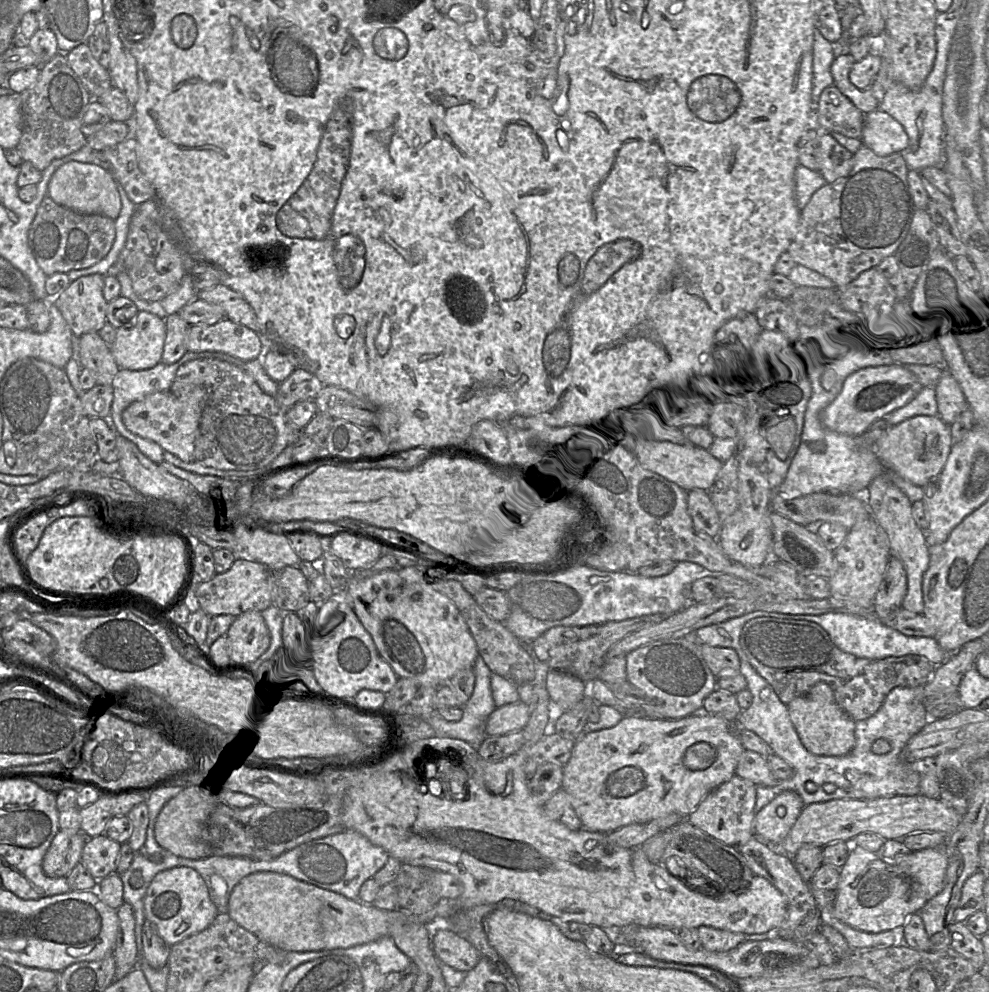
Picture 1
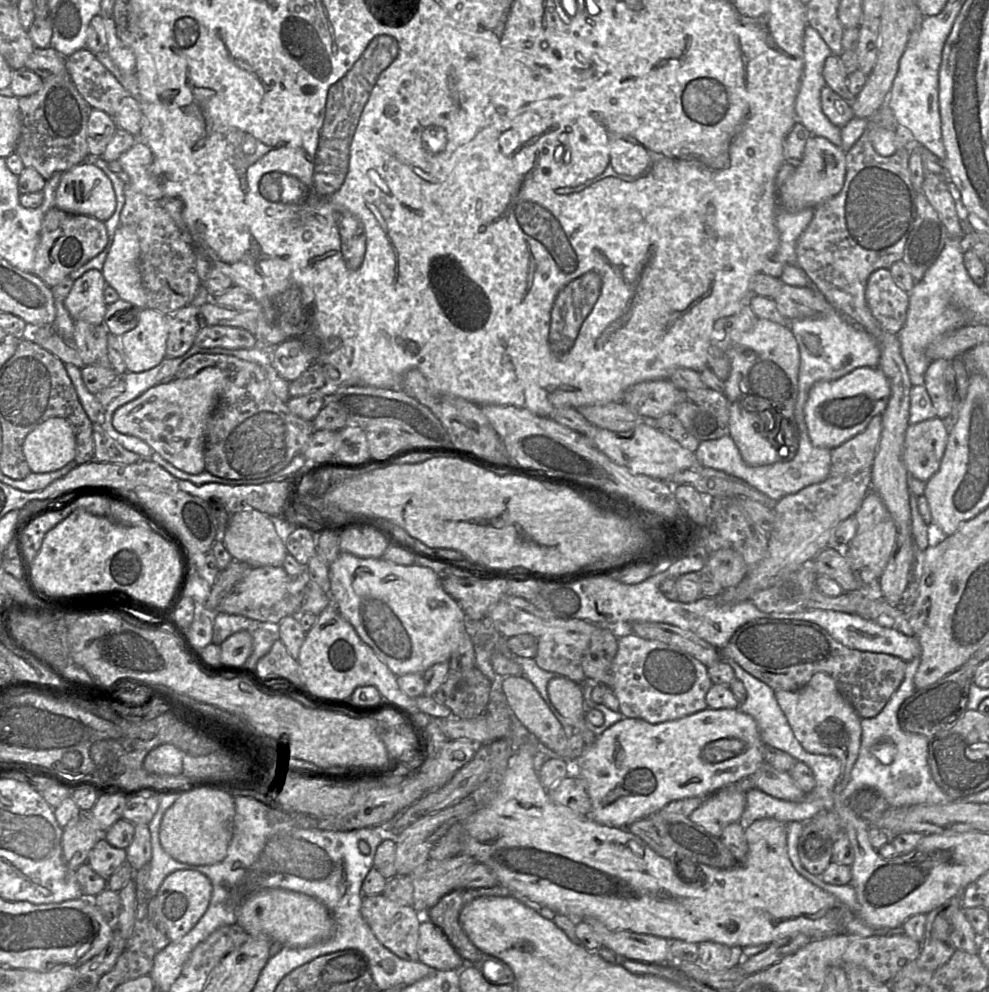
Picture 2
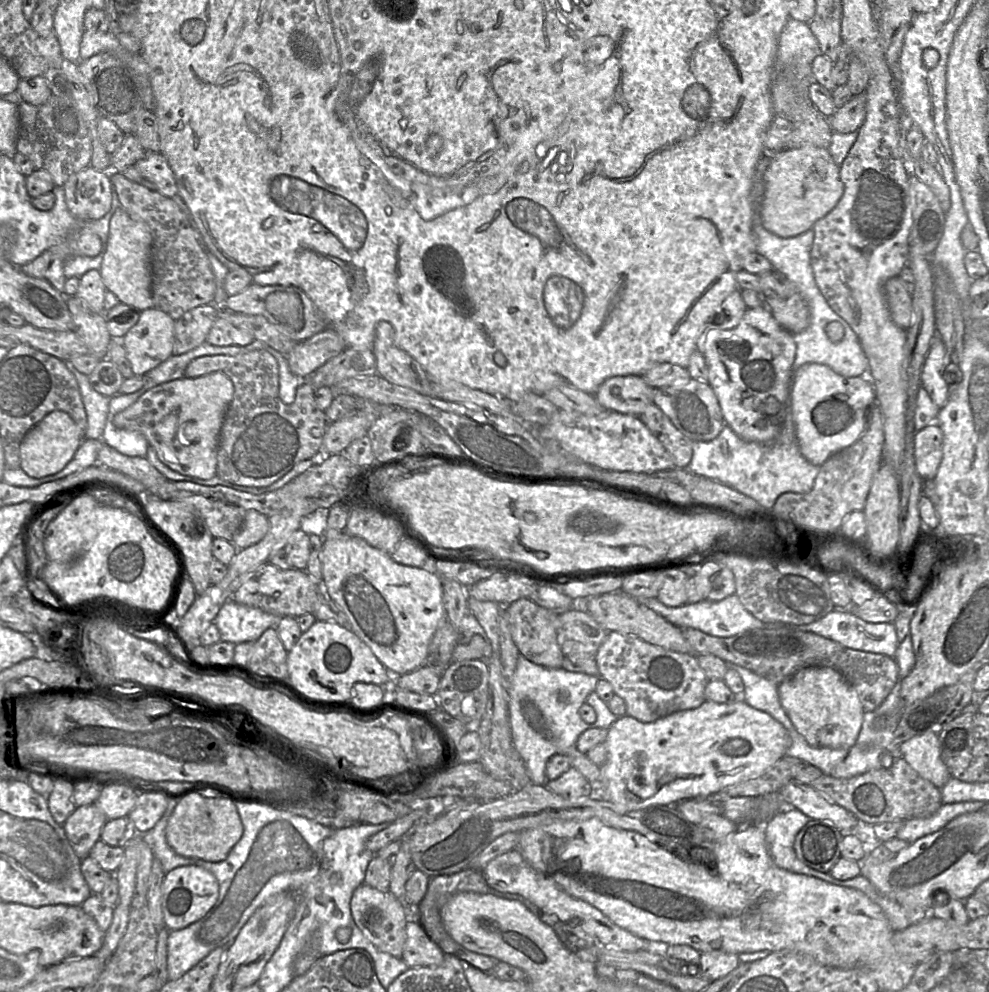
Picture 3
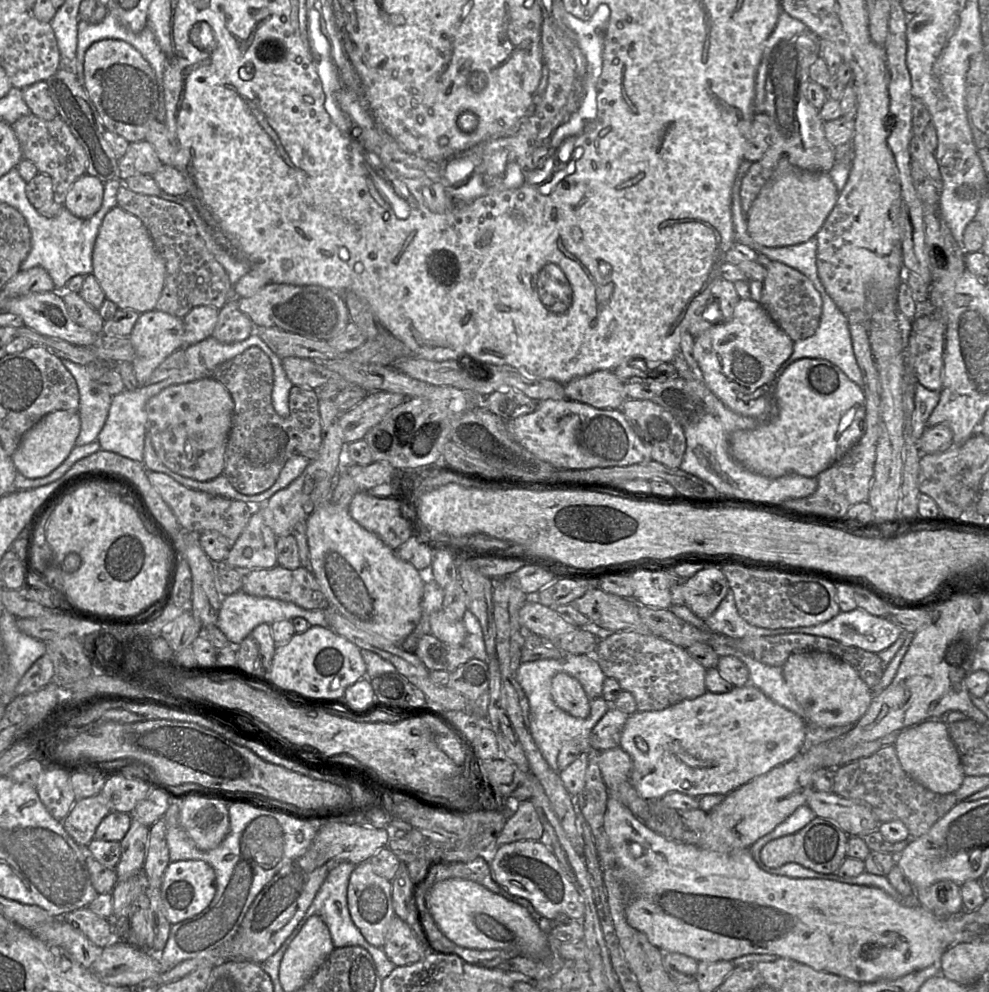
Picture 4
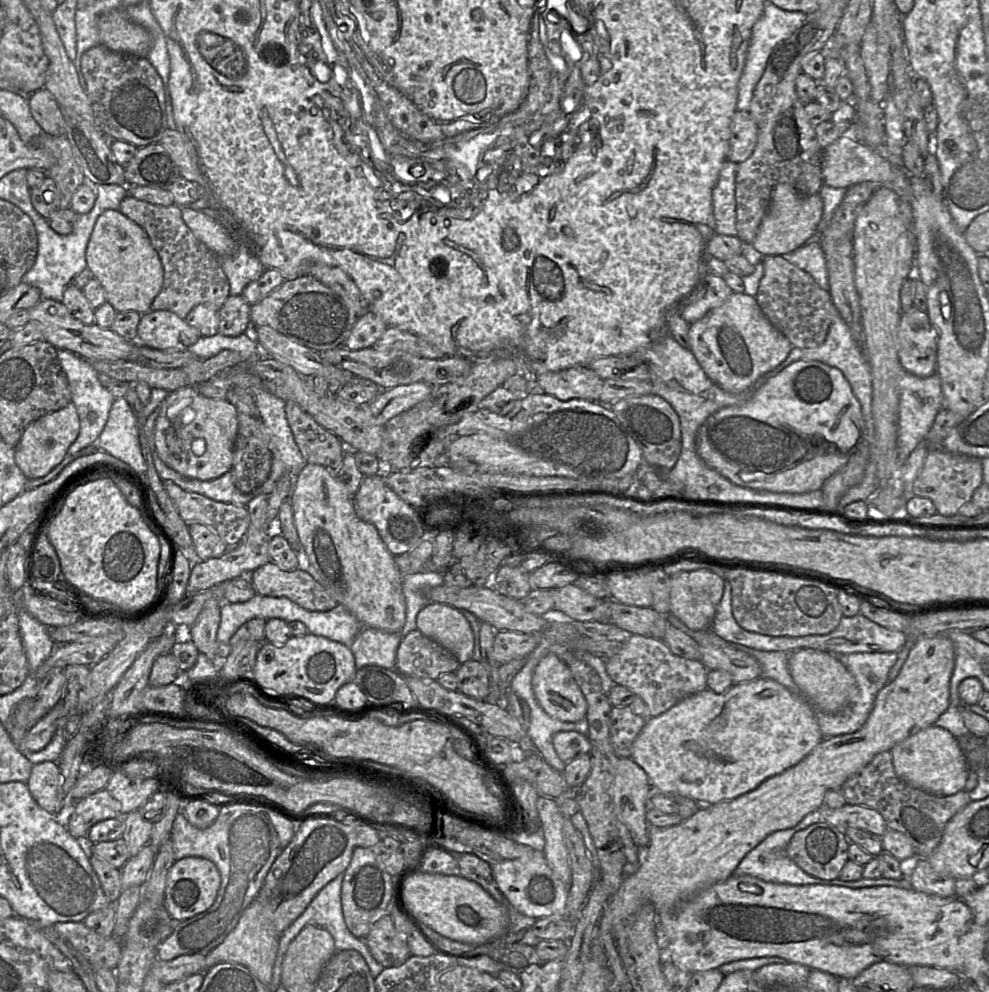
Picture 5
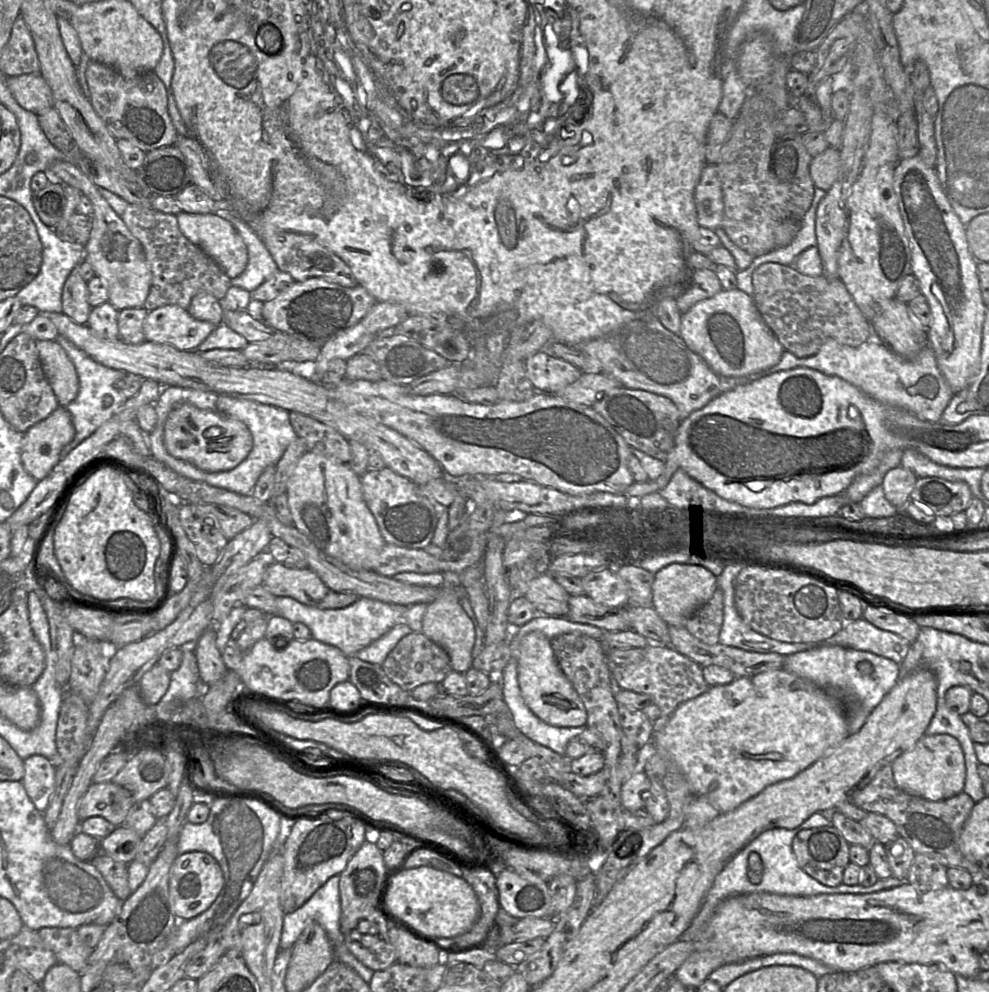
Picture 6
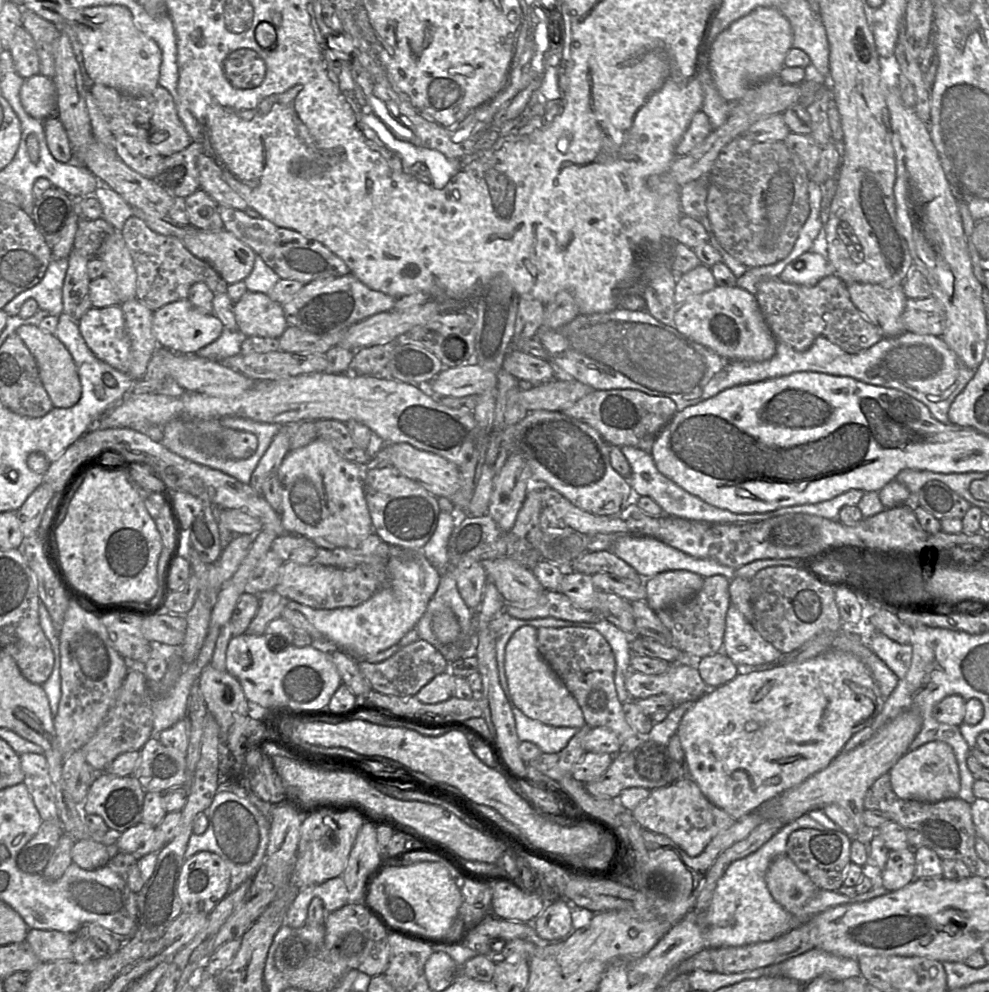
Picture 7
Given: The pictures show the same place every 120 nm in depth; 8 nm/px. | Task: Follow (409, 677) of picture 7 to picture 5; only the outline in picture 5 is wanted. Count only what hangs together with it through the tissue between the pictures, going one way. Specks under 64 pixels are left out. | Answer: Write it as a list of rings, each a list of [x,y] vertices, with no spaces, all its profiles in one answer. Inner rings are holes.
[[[419,630],[409,632],[396,652],[395,670],[403,677],[437,680],[460,665],[452,653]]]

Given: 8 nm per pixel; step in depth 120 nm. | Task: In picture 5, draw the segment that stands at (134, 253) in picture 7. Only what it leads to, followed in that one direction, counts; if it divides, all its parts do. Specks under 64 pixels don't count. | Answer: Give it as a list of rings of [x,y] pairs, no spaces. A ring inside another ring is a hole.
[[[128,194],[121,201],[119,211],[146,231],[163,266],[163,286],[154,299],[151,310],[168,310],[185,319],[199,304],[222,307],[230,296],[230,284],[217,255],[196,238],[183,221],[181,208],[176,204],[170,206],[151,204]]]

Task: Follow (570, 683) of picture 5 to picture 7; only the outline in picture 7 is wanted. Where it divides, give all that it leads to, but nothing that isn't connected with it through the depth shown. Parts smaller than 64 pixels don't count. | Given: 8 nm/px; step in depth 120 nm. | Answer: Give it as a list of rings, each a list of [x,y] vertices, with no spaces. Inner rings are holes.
[[[523,626],[513,634],[506,646],[504,667],[510,695],[525,715],[551,726],[584,726],[586,722],[578,701],[538,649],[537,628]]]

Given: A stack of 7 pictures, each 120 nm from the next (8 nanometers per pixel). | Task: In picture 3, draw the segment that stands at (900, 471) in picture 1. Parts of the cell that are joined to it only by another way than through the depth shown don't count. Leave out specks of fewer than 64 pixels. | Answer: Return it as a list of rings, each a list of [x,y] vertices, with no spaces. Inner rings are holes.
[[[937,419],[915,434],[916,469],[923,480],[935,478],[943,458],[943,430]]]

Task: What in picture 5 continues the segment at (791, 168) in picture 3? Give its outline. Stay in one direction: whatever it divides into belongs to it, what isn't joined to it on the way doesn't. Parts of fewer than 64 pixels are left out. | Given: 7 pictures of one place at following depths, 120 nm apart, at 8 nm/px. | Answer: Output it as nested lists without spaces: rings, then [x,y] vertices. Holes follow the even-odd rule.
[[[780,183],[772,191],[768,209],[751,245],[763,256],[793,252],[817,232],[822,214],[823,201],[818,193],[804,195],[793,186]]]

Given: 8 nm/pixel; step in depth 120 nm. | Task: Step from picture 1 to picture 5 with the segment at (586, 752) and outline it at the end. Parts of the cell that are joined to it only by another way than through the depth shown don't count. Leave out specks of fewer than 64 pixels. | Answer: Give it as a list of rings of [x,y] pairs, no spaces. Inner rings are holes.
[[[760,677],[750,682],[734,684],[722,694],[716,694],[707,688],[685,697],[663,714],[648,718],[645,726],[633,742],[631,758],[647,774],[652,786],[652,792],[656,791],[673,797],[691,798],[699,803],[700,806],[703,806],[730,801],[757,789],[767,779],[802,761],[823,739],[824,736],[816,718],[816,710],[801,694],[791,692],[772,679]]]

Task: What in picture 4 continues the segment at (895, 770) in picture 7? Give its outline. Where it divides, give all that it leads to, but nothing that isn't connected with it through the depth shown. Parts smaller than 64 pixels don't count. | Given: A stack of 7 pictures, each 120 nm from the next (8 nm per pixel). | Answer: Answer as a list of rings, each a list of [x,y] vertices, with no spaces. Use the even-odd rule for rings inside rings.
[[[929,719],[900,731],[894,747],[904,771],[925,788],[939,794],[955,793],[960,788],[966,775],[944,719]]]

